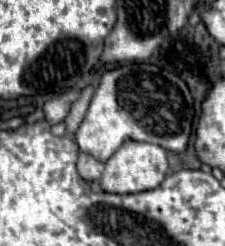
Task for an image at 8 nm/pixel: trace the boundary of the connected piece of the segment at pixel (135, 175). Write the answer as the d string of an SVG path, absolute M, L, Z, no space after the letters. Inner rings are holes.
M126 141L108 161L106 169L100 177L100 185L106 193L142 193L156 189L168 173L168 159L166 151L160 145L140 143L140 141Z

